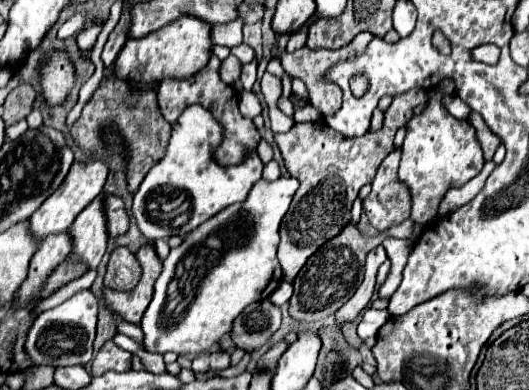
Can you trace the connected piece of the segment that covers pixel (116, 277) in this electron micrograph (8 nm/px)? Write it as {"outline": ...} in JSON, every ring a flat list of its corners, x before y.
{"outline":[[118,247,110,255,104,287,116,289,116,291,132,291,138,285,140,275,142,275,142,269,136,257,132,255,132,251]]}

